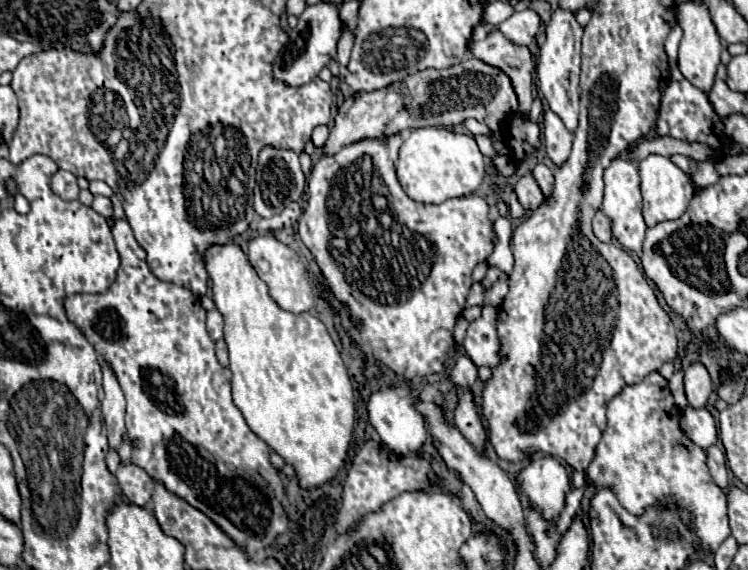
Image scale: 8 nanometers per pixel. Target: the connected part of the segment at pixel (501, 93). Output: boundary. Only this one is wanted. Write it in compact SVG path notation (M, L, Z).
M470 57L454 67L424 69L406 77L404 81L392 83L390 87L378 89L374 93L356 93L354 97L346 99L336 113L334 129L330 131L324 151L334 155L344 145L366 137L392 135L410 127L458 125L466 117L474 117L492 131L498 131L506 115L514 111L518 111L518 97L510 77L502 69Z

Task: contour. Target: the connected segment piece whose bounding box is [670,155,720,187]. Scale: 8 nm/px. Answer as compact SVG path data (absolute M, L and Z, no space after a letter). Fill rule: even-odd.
M672 155L670 157L674 165L678 165L682 171L686 171L696 187L710 187L720 181L720 175L714 169L712 161L694 161L686 155Z

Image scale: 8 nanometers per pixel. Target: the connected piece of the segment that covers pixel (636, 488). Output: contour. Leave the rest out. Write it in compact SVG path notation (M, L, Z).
M650 373L644 381L624 387L622 393L608 403L608 427L586 473L596 483L596 487L612 487L620 503L634 515L640 515L648 505L654 503L688 509L694 515L696 535L700 539L702 551L716 551L720 543L730 537L730 525L726 519L726 495L708 473L704 449L690 443L690 439L686 439L682 433L678 425L678 413L680 411L674 405L668 383L660 373Z

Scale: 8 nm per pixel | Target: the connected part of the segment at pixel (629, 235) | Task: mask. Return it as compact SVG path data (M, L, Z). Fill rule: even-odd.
M614 159L612 165L604 171L604 203L602 213L612 221L612 235L624 245L624 249L640 253L642 241L646 233L646 225L642 219L642 197L640 197L640 175L638 167L626 159Z

